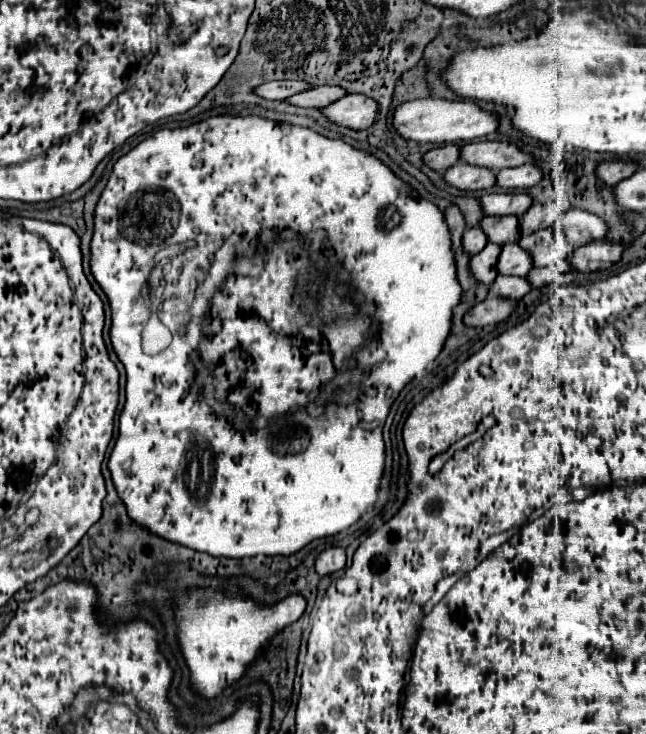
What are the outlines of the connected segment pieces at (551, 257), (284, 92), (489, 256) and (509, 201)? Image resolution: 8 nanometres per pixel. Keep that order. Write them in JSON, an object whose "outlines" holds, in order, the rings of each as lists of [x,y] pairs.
{"outlines":[[[[545,228],[533,234],[527,234],[525,238],[519,240],[519,244],[525,250],[529,250],[535,266],[547,266],[559,258],[569,258],[575,250],[575,246],[569,244],[569,240],[563,234],[555,232],[553,228]]],[[[281,80],[271,81],[264,83],[254,89],[255,94],[259,96],[265,96],[269,100],[285,100],[285,98],[291,98],[299,92],[305,92],[305,90],[311,90],[313,84],[309,82],[299,82],[299,80]]],[[[487,244],[479,254],[475,254],[471,258],[471,270],[473,276],[483,282],[483,284],[493,284],[493,280],[497,278],[497,260],[501,254],[501,246],[497,244]]],[[[501,192],[501,194],[487,194],[479,202],[481,202],[483,212],[489,216],[505,216],[505,214],[523,216],[531,208],[533,198],[527,192],[523,194]]]]}

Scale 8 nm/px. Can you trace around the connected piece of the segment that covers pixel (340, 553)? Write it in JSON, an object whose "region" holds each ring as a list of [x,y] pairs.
{"region":[[[327,548],[325,552],[321,552],[315,560],[315,570],[319,576],[327,576],[333,572],[339,572],[345,568],[347,556],[343,548]]]}

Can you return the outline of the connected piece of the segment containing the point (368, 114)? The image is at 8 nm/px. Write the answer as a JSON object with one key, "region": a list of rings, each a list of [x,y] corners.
{"region":[[[347,94],[323,112],[329,120],[337,122],[339,126],[347,126],[353,130],[365,130],[377,122],[379,104],[369,96]]]}

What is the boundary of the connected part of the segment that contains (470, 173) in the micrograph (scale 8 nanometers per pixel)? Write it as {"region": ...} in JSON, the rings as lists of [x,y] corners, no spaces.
{"region":[[[459,160],[443,176],[451,186],[459,190],[487,190],[497,184],[497,172],[481,166],[471,166],[465,160]]]}

